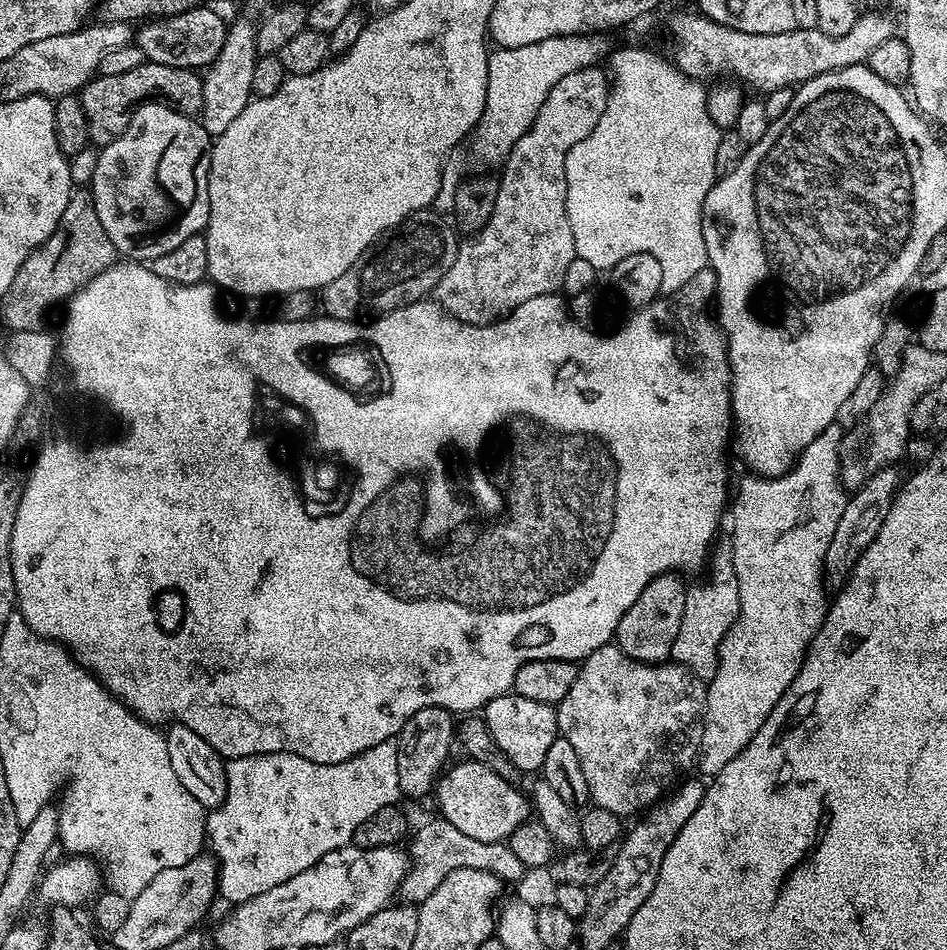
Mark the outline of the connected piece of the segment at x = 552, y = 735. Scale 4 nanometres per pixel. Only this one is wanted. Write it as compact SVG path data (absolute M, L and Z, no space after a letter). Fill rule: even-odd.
M509 694L494 698L484 705L482 715L502 754L506 754L506 758L510 758L510 762L514 762L521 773L539 773L543 769L546 750L550 750L550 742L554 742L558 735L553 705L530 702L530 698Z

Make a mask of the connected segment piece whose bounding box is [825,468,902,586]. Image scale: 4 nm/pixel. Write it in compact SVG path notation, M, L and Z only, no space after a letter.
M894 468L879 471L849 497L838 520L837 529L834 530L830 546L827 547L825 573L831 585L832 583L836 584L835 586L843 585L851 575L852 568L857 564L857 558L865 552L881 530L902 484L902 477L900 478L896 471L897 469Z

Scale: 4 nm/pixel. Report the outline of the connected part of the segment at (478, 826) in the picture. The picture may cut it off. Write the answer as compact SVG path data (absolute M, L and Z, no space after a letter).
M467 758L461 761L461 764L456 764L453 768L451 765L436 782L434 797L440 807L439 815L450 822L450 826L458 826L462 834L478 838L478 842L507 841L508 836L529 819L529 797L524 797L513 781L494 774L490 766L482 766L482 762Z

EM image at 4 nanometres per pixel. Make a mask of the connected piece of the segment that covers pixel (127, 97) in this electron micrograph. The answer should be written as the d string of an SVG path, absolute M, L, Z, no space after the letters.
M147 62L134 66L134 70L127 74L97 75L78 92L88 123L88 139L96 146L114 142L114 138L126 130L133 112L145 102L167 104L185 116L195 117L202 106L203 86L204 81L199 71Z

